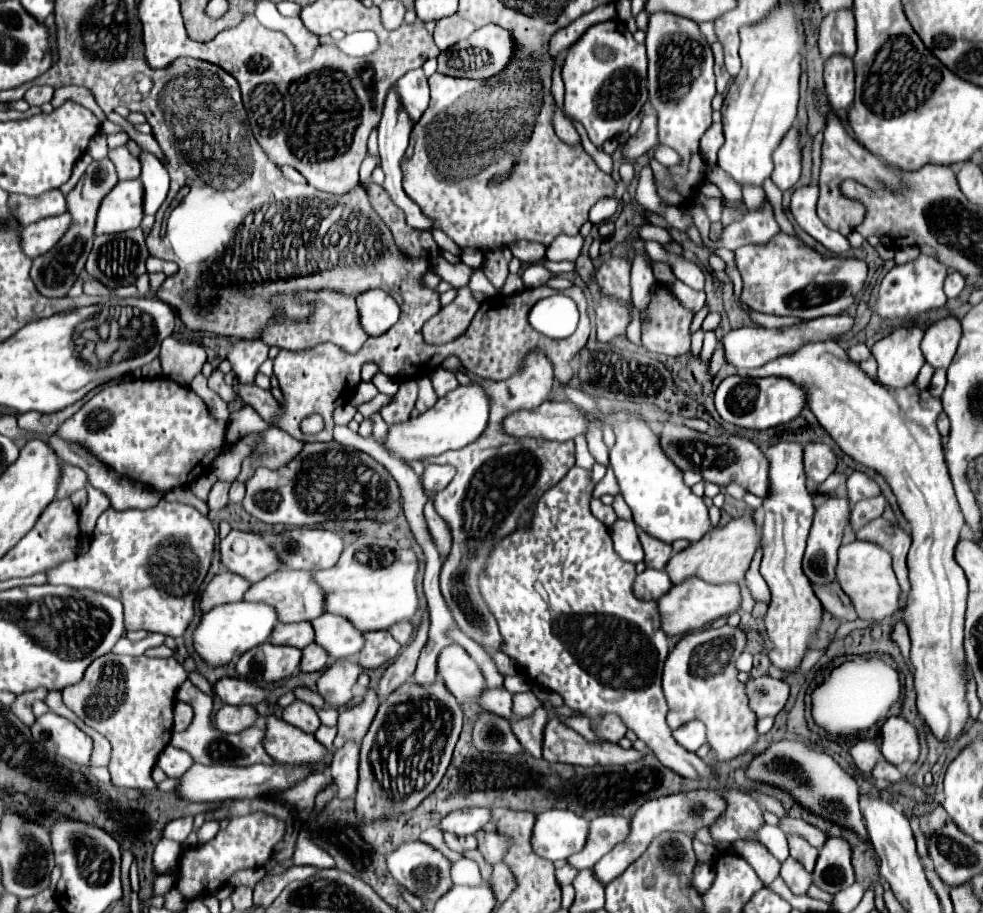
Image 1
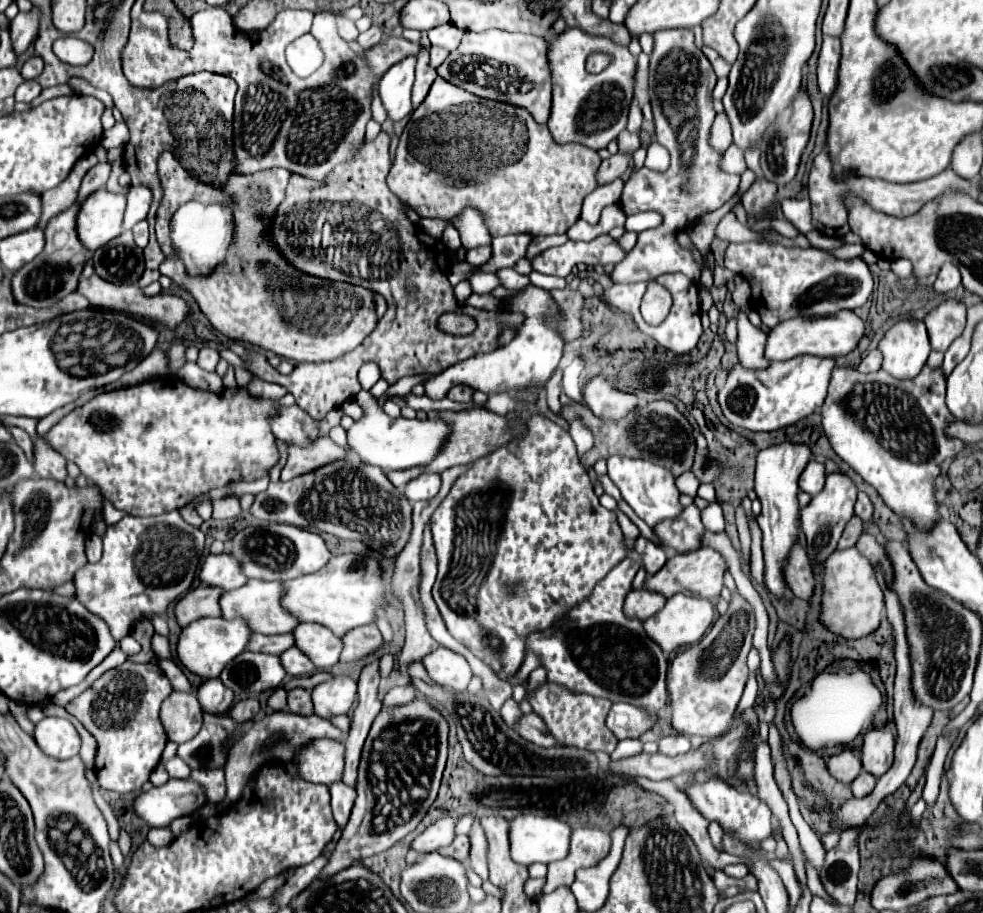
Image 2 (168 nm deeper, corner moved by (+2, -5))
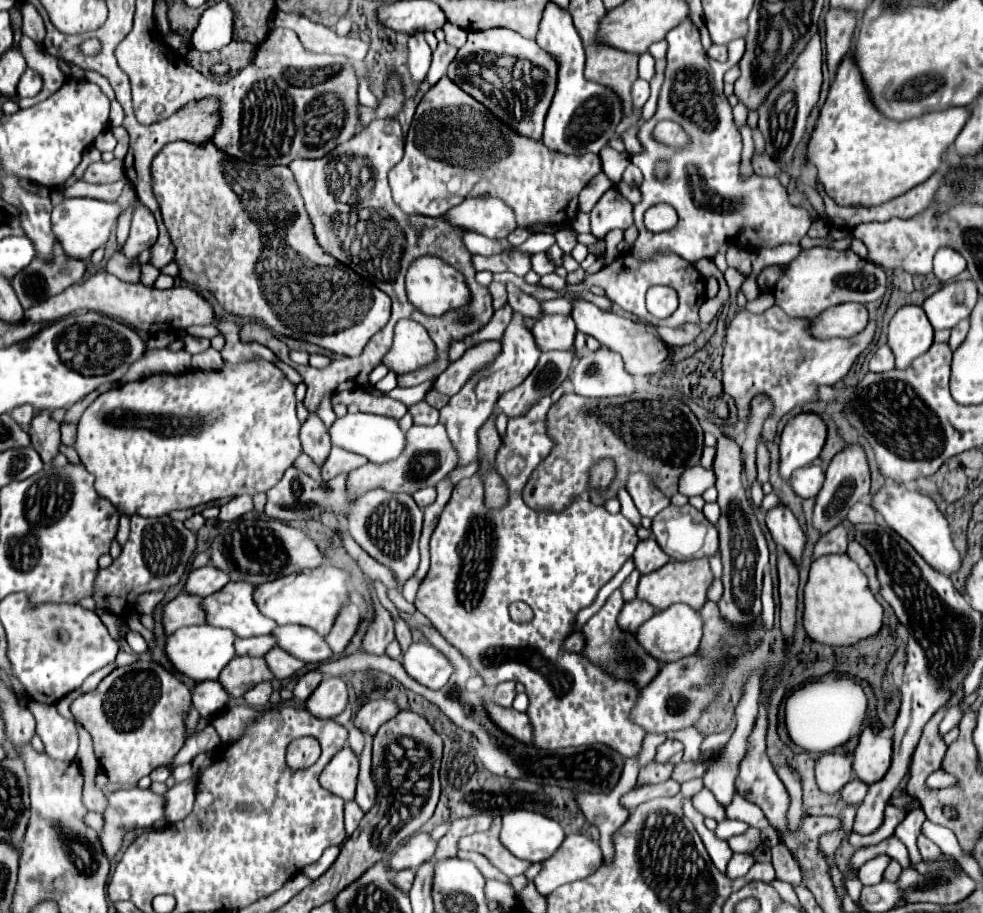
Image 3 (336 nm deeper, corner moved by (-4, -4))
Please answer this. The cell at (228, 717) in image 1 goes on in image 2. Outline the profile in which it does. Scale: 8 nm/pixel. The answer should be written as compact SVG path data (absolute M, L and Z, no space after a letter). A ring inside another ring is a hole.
M242 699L238 701L232 709L230 709L230 715L236 723L242 723L242 721L250 721L254 719L254 715L260 711L260 703L258 699Z

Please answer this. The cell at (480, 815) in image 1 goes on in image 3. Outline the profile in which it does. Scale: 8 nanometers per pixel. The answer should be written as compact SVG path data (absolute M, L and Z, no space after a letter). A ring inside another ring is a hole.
M420 832L412 838L408 838L388 860L390 868L394 872L404 868L420 868L424 862L434 858L434 852L438 848L438 840L434 840L428 832Z

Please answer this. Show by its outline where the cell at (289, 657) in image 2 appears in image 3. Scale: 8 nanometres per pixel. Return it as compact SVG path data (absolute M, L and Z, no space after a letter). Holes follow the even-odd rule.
M272 648L264 660L268 662L270 670L274 672L274 676L278 680L284 680L284 678L290 678L292 674L296 674L300 668L306 666L306 662L298 660L298 658L292 658L292 654L288 654L286 650L280 650L280 648Z

